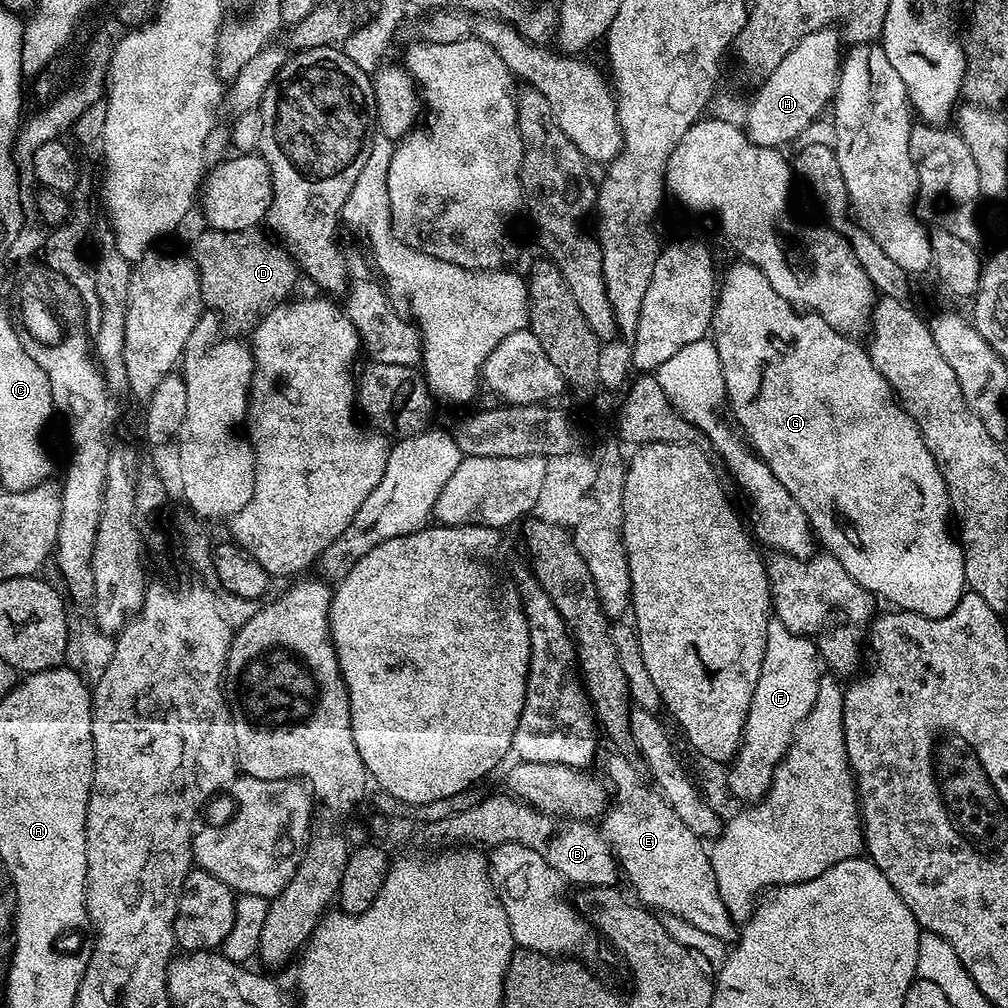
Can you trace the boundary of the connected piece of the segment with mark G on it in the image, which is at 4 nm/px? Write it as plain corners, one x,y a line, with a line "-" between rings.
736,262
736,265
734,265
733,268
725,274
725,276
723,273
722,287
719,289
718,299
715,301
715,311
710,328
714,334
716,331
716,336
714,335
714,343
718,350
720,366
724,369
724,381
726,382
726,388
728,390
728,403
735,423
742,429
743,435
746,437
749,445
751,445
754,449
756,455
766,462
766,466
770,466
770,470
774,474
774,478
778,478
778,482
782,482
782,486
786,486
786,490
790,490
790,494
794,498
794,502
798,502
798,506
802,506
802,510
808,519
808,524
812,527
815,539
819,541
819,543
820,540
824,543
823,551
827,553
827,555
835,558
835,560
838,561
838,563
846,570
846,574
850,574
850,578
854,578
854,582
861,584
866,591
875,594
879,597
879,599
881,596
882,599
889,600
889,602
892,603
889,605
895,606
897,609
906,612
920,612
923,616
931,616
933,618
941,615
942,608
940,608
940,604
944,604
948,600
947,594
940,592
940,587
944,584
944,559
947,558
948,552
952,552
954,550
956,552
958,548
958,544
954,539
953,533
952,536
948,533
948,520
950,521
948,490
944,484
943,477
936,466
934,457
931,456
930,450
927,449
927,444
923,440
923,435
921,434
919,427
915,421
913,421
911,417
904,412
904,408
900,404
899,399
897,399
894,395
894,389
888,385
888,380
874,366
872,357
866,351
865,345
863,348
862,345
855,344
855,342
852,341
853,337
851,335
834,330
824,319
816,315
815,312
801,310
799,307
783,300
783,298
774,290
774,286
770,286
770,282
765,278
762,272
747,262

